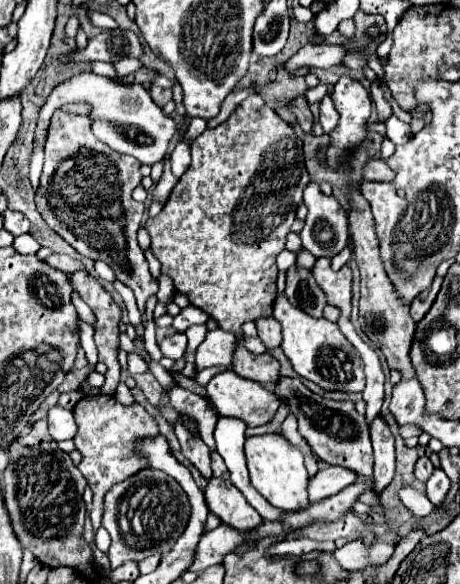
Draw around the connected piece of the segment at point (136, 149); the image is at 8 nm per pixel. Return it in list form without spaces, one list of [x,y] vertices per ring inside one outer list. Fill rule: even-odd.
[[[80,73],[80,75],[72,77],[70,81],[58,85],[40,111],[40,121],[36,127],[34,151],[32,151],[32,161],[30,161],[30,173],[28,173],[28,179],[30,179],[34,191],[38,191],[38,181],[40,181],[40,173],[42,173],[44,141],[46,141],[50,117],[58,107],[62,107],[66,103],[90,103],[92,105],[92,113],[90,113],[92,133],[100,141],[110,145],[114,151],[136,157],[142,165],[154,165],[154,163],[162,161],[168,151],[168,145],[176,133],[174,119],[170,119],[162,113],[162,109],[150,99],[148,91],[142,85],[120,85],[108,77],[100,77],[94,73]],[[130,131],[134,131],[134,135],[128,135]]]

